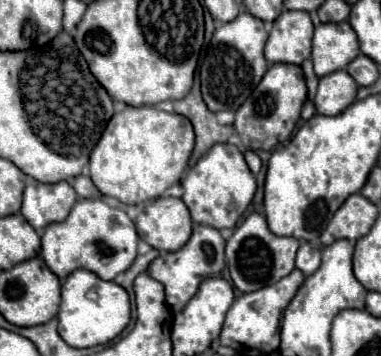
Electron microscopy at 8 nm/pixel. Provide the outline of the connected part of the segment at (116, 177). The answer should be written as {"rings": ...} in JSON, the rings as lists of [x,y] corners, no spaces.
{"rings":[[[126,107],[114,113],[110,125],[106,125],[102,139],[90,153],[90,179],[102,195],[114,197],[124,205],[140,205],[148,199],[162,197],[164,191],[178,183],[194,147],[194,131],[186,117],[176,113],[164,113],[156,107]]]}

